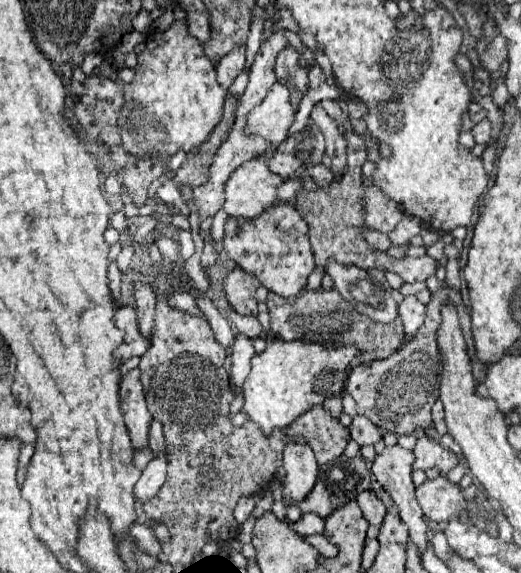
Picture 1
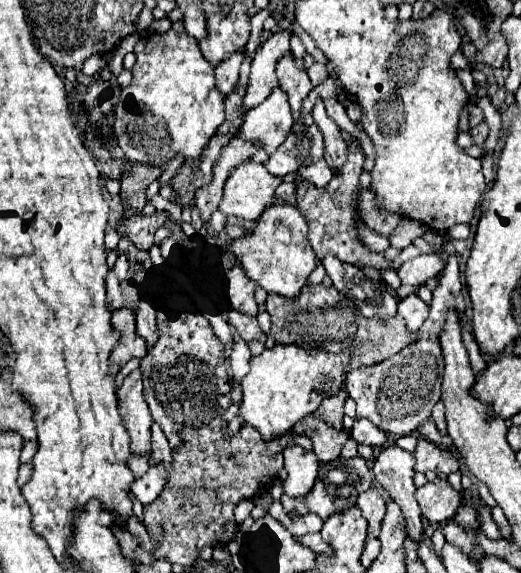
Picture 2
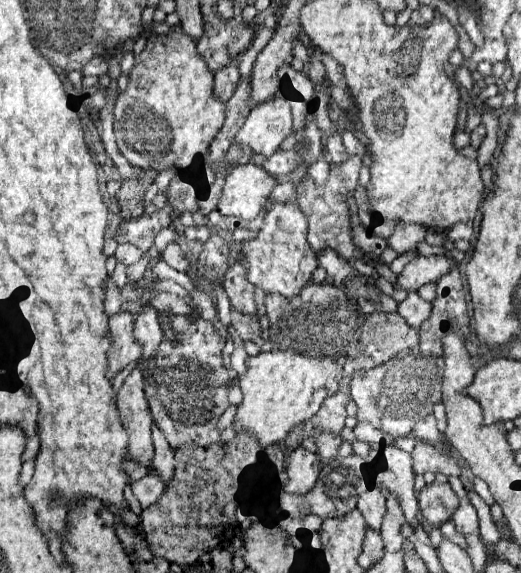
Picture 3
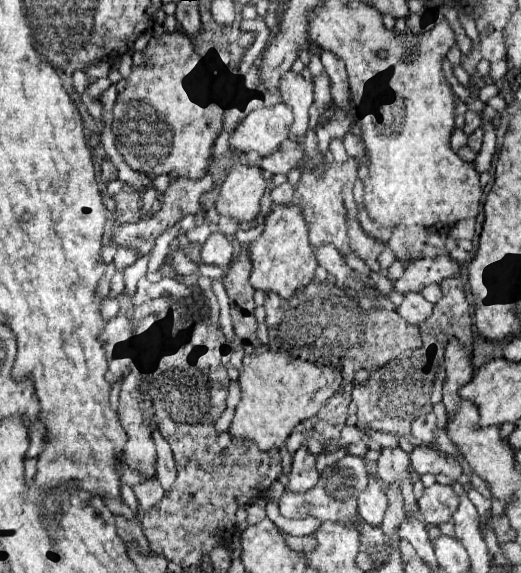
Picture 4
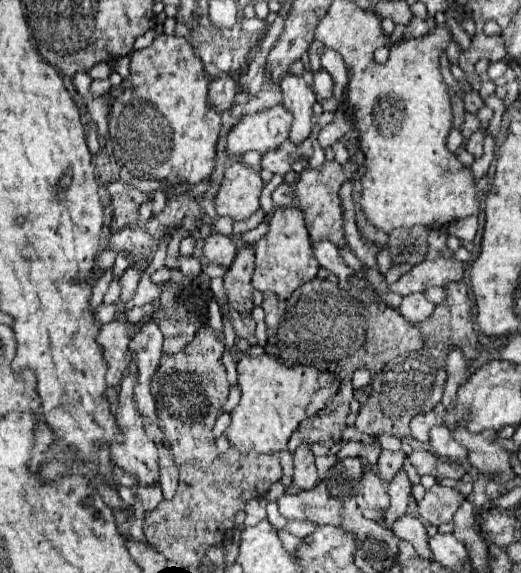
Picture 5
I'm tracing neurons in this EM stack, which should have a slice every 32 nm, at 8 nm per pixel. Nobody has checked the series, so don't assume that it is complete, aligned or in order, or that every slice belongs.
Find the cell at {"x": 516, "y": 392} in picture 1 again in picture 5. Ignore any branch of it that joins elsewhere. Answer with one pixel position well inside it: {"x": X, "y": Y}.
{"x": 496, "y": 394}

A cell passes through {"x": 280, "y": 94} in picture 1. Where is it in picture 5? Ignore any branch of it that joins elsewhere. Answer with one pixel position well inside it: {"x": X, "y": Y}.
{"x": 262, "y": 132}

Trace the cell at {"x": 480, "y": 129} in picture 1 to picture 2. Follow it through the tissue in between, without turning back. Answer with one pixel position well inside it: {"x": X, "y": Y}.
{"x": 481, "y": 133}

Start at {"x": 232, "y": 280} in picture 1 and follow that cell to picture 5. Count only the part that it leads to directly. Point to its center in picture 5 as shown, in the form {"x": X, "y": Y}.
{"x": 240, "y": 292}

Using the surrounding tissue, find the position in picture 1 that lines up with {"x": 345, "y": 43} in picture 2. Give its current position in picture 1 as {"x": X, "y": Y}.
{"x": 345, "y": 43}

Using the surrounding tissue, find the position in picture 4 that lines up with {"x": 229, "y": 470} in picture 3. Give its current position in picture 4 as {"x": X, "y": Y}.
{"x": 229, "y": 470}

